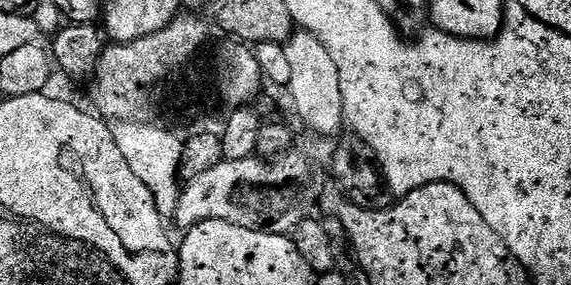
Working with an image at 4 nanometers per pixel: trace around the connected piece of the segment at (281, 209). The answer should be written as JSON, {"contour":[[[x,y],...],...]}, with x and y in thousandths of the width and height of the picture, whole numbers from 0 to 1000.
{"contour":[[[525,523],[499,533],[473,565],[462,551],[445,551],[426,565],[396,558],[392,572],[377,579],[364,607],[342,621],[342,635],[324,642],[317,663],[306,779],[317,804],[329,804],[354,782],[382,768],[405,789],[419,789],[426,804],[459,811],[476,825],[506,825],[531,775],[550,765],[555,744],[555,628],[548,618],[548,572]]]}

